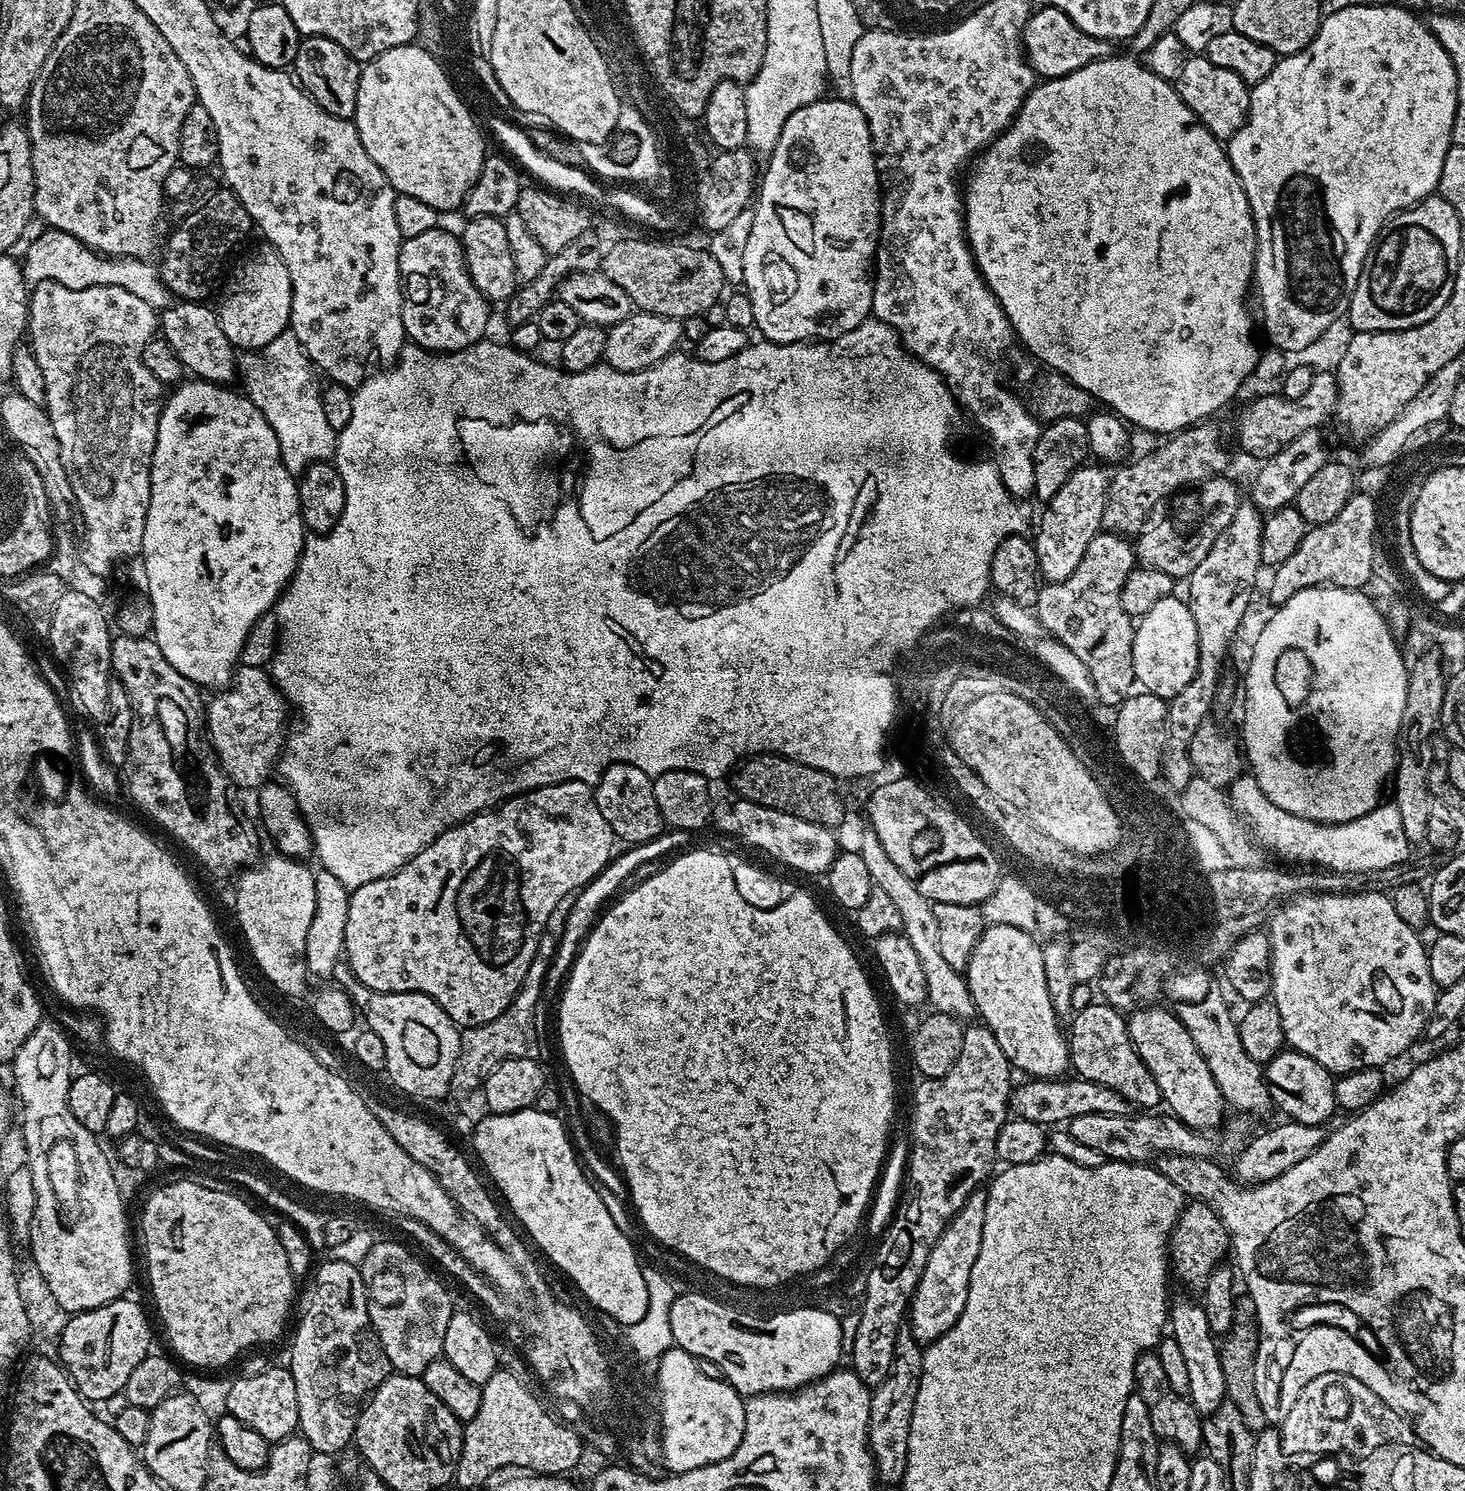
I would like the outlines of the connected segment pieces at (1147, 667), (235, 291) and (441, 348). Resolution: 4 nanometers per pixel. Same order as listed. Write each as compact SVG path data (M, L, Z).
M1173 594L1162 598L1145 616L1139 617L1134 634L1134 674L1137 685L1145 692L1161 696L1165 702L1181 693L1198 670L1198 630L1194 614L1187 603Z
M271 247L252 252L232 272L228 285L219 293L220 304L215 305L222 334L232 343L233 349L255 350L264 348L278 334L289 331L292 309L292 283L286 262Z
M438 226L404 240L400 245L400 279L404 285L404 334L415 347L447 354L485 339L490 304L468 273L464 245L457 233L455 236Z

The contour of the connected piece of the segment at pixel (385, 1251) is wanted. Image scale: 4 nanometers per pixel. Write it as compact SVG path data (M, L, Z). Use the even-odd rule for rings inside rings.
M390 1240L375 1241L370 1253L360 1265L360 1269L364 1283L368 1287L368 1309L372 1328L383 1346L389 1367L394 1372L402 1368L402 1375L423 1375L422 1366L439 1359L443 1353L444 1345L438 1338L444 1328L444 1320L446 1320L449 1310L456 1308L447 1288L408 1249ZM420 1328L424 1328L424 1342L428 1342L428 1346L424 1346L424 1348L420 1344L416 1344L416 1342L422 1342L420 1334L408 1334L408 1330L420 1330Z

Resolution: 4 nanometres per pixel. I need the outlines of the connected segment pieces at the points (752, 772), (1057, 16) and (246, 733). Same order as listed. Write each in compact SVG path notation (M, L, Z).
M761 754L745 759L735 776L739 799L773 808L782 814L794 814L794 818L814 822L823 828L839 829L839 824L844 820L844 800L836 785L839 784L837 777L814 770L814 766L787 760L784 756Z
M1045 6L1037 7L1032 17L1024 27L1024 55L1028 57L1028 65L1035 70L1037 77L1051 78L1053 76L1065 76L1074 70L1082 70L1095 60L1103 60L1113 55L1114 48L1107 40L1099 40L1086 30L1078 30L1074 22L1062 10Z
M243 665L235 669L231 684L213 696L206 704L204 720L215 759L235 787L257 789L271 777L269 769L275 767L281 755L288 703L264 668Z

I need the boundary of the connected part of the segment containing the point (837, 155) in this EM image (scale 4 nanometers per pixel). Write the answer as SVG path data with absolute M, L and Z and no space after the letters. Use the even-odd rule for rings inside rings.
M821 98L802 110L794 110L782 126L782 134L767 157L768 169L763 169L758 184L758 195L754 200L754 226L750 226L750 238L746 242L746 262L744 263L743 287L753 306L755 331L760 331L765 341L773 344L803 344L805 342L827 342L837 340L842 334L857 328L863 320L872 316L872 281L876 245L880 243L880 202L882 193L876 175L876 158L872 151L872 139L862 110L851 100Z

